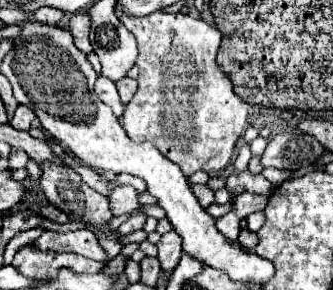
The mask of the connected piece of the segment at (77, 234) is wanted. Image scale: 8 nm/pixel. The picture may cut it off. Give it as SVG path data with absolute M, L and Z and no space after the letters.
M80 229L80 231L72 231L72 233L44 231L42 237L38 241L34 241L32 245L36 249L42 249L42 251L52 249L58 253L78 253L78 255L84 255L88 259L100 261L104 265L110 261L110 257L98 245L98 241L90 229Z

